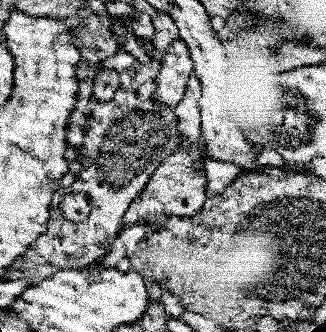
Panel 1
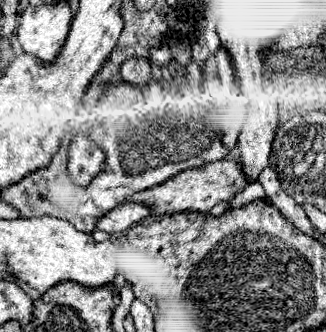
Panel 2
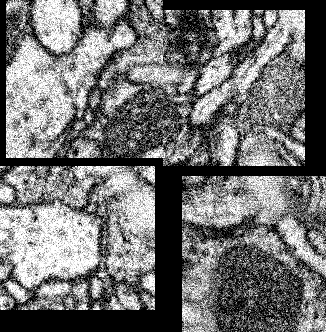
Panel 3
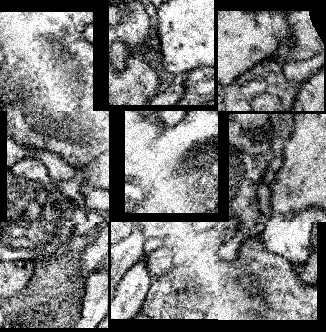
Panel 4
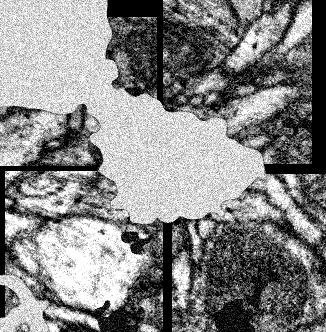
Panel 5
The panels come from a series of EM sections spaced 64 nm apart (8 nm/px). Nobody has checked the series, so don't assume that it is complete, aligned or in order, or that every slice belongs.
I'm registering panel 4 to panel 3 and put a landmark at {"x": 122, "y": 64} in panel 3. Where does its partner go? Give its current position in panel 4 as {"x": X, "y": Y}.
{"x": 220, "y": 226}

